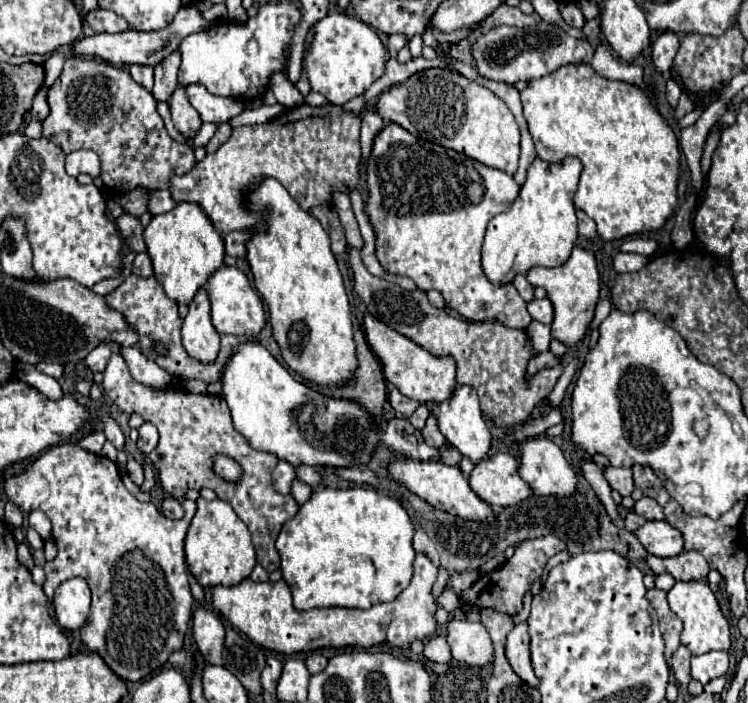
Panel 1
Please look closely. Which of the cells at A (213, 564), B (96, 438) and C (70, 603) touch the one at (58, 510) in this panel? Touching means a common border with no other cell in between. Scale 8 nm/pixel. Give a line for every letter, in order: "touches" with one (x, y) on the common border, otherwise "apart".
A: touches (186, 536)
B: touches (87, 450)
C: touches (89, 590)

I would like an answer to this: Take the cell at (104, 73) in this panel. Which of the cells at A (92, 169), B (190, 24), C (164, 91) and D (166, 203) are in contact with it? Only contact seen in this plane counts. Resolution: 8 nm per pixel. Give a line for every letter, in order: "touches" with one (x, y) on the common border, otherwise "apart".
A: touches (92, 151)
B: touches (101, 59)
C: touches (153, 97)
D: touches (158, 189)

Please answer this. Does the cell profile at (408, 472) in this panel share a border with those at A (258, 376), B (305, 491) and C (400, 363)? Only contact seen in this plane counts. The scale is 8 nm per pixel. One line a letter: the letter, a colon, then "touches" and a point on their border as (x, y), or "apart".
A: touches (417, 460)
B: apart
C: apart

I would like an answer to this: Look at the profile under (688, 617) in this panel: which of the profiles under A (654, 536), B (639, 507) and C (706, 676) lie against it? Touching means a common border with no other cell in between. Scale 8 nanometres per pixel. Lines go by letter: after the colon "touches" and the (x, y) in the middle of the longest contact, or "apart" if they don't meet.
A: apart
B: apart
C: touches (711, 651)

